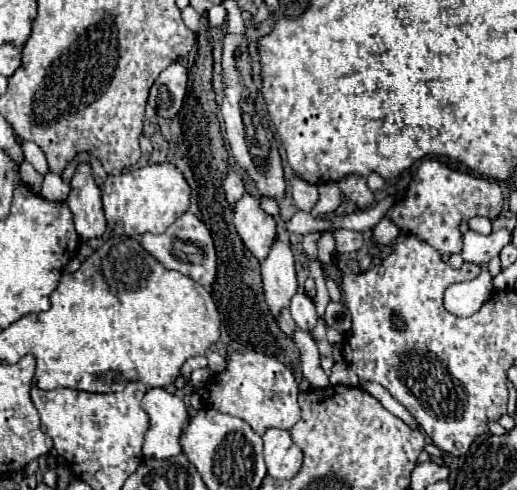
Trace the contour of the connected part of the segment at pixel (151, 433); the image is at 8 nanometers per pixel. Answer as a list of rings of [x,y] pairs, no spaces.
[[[151,388],[143,396],[143,410],[149,416],[143,454],[159,460],[181,454],[181,426],[189,422],[185,402],[165,388]]]

